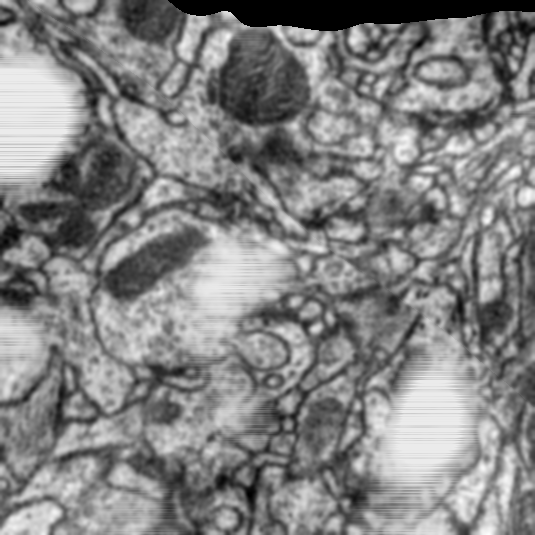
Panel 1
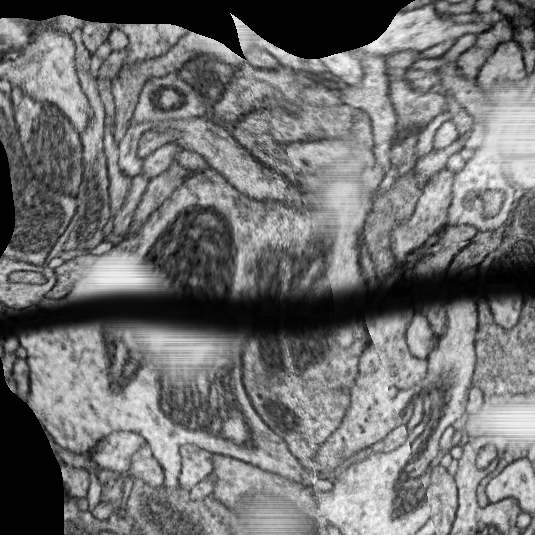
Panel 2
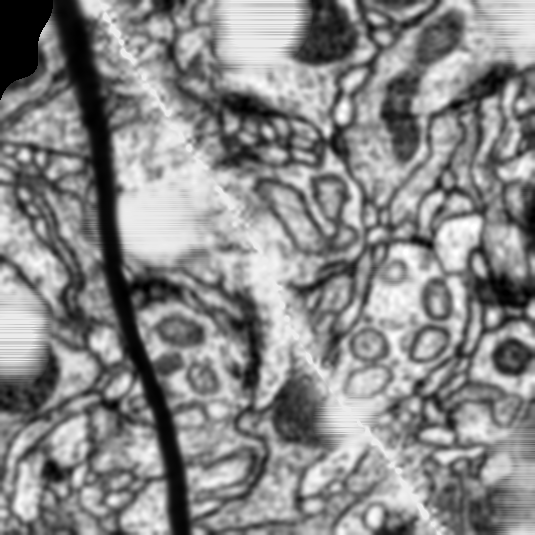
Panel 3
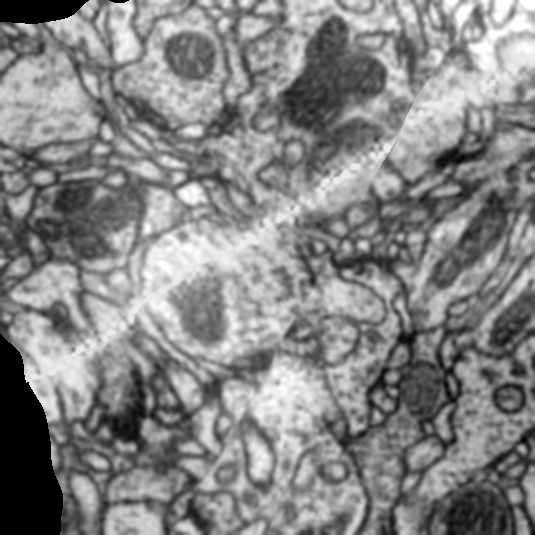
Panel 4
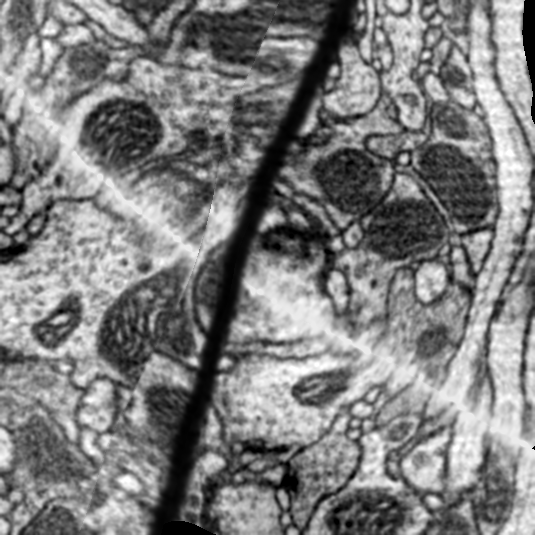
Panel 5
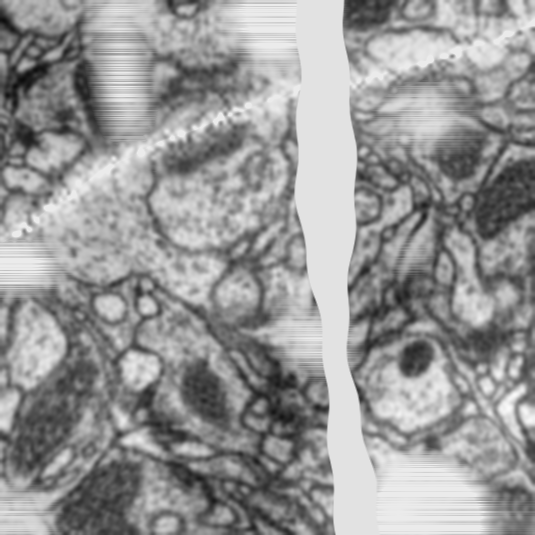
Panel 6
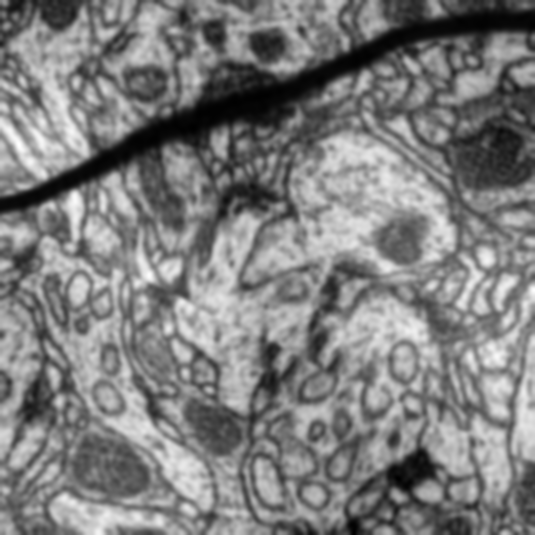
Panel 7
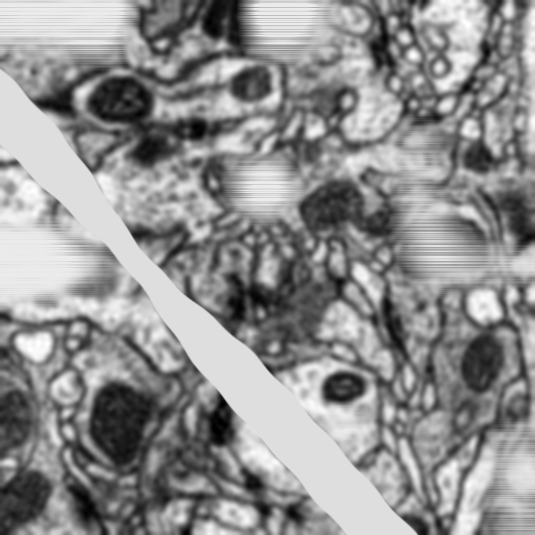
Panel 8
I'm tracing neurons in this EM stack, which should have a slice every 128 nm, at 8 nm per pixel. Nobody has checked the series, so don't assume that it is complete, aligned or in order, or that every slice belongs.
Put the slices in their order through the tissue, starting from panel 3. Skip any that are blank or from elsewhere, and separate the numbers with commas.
3, 7, 4, 1, 6, 8, 5, 2

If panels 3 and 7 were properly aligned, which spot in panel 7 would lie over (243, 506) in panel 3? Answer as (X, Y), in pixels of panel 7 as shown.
(256, 533)

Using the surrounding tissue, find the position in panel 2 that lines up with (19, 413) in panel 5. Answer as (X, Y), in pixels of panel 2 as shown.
(121, 505)

